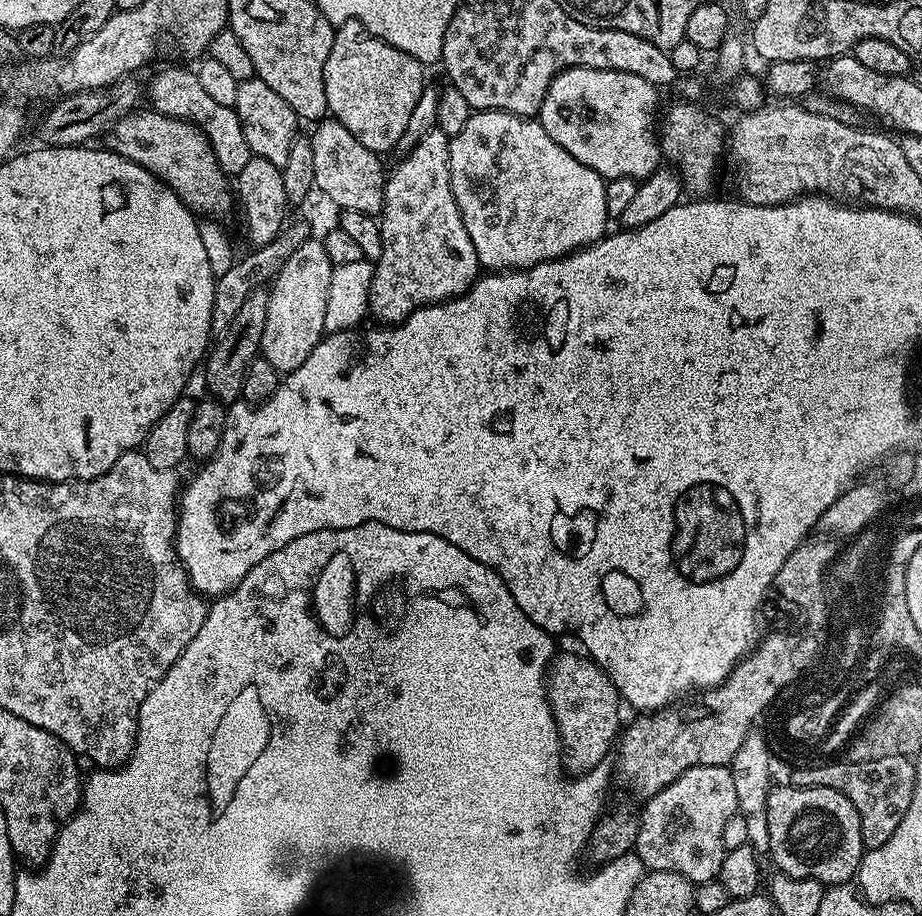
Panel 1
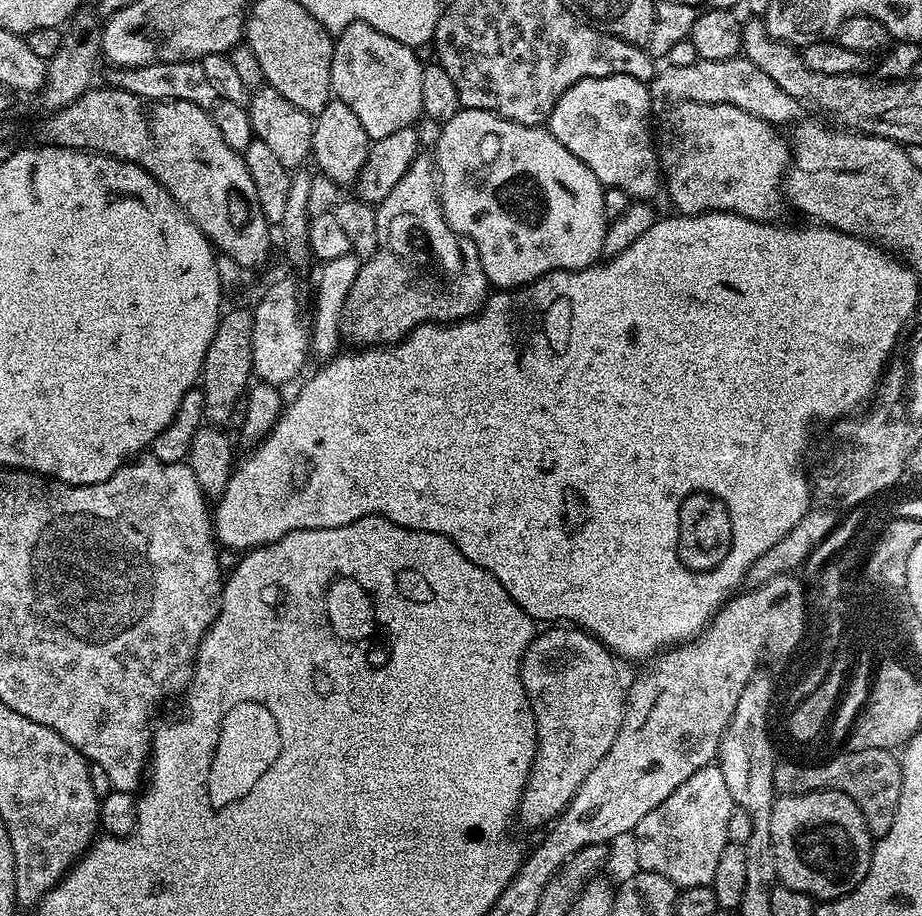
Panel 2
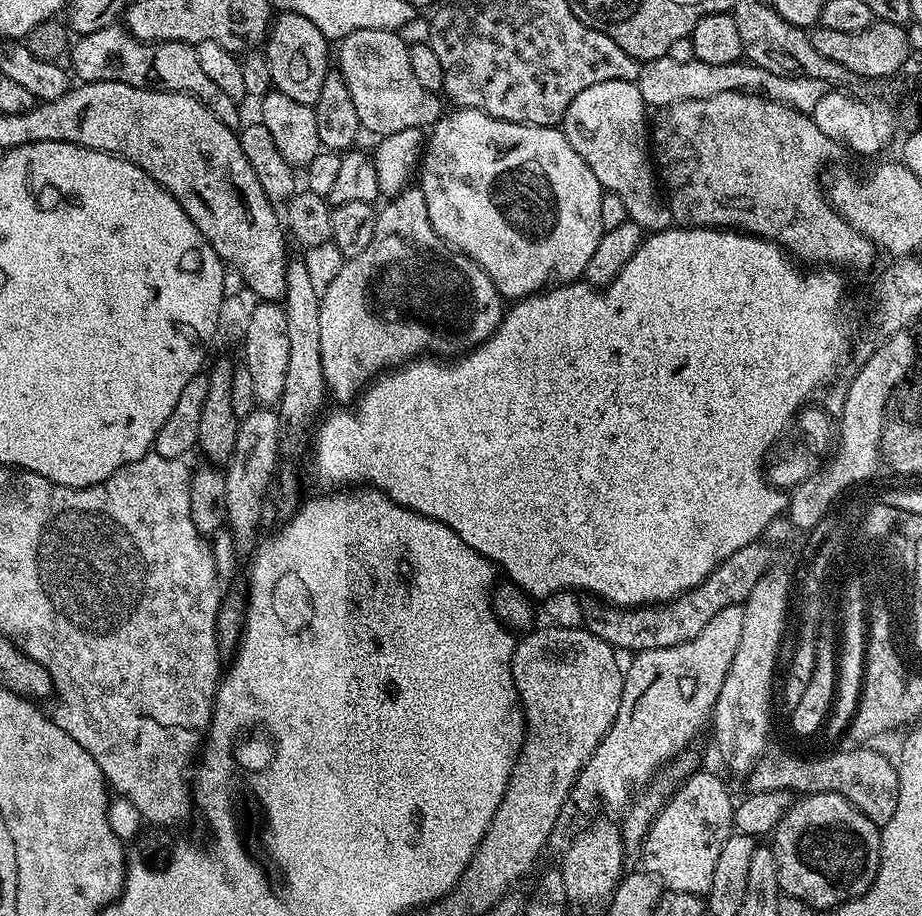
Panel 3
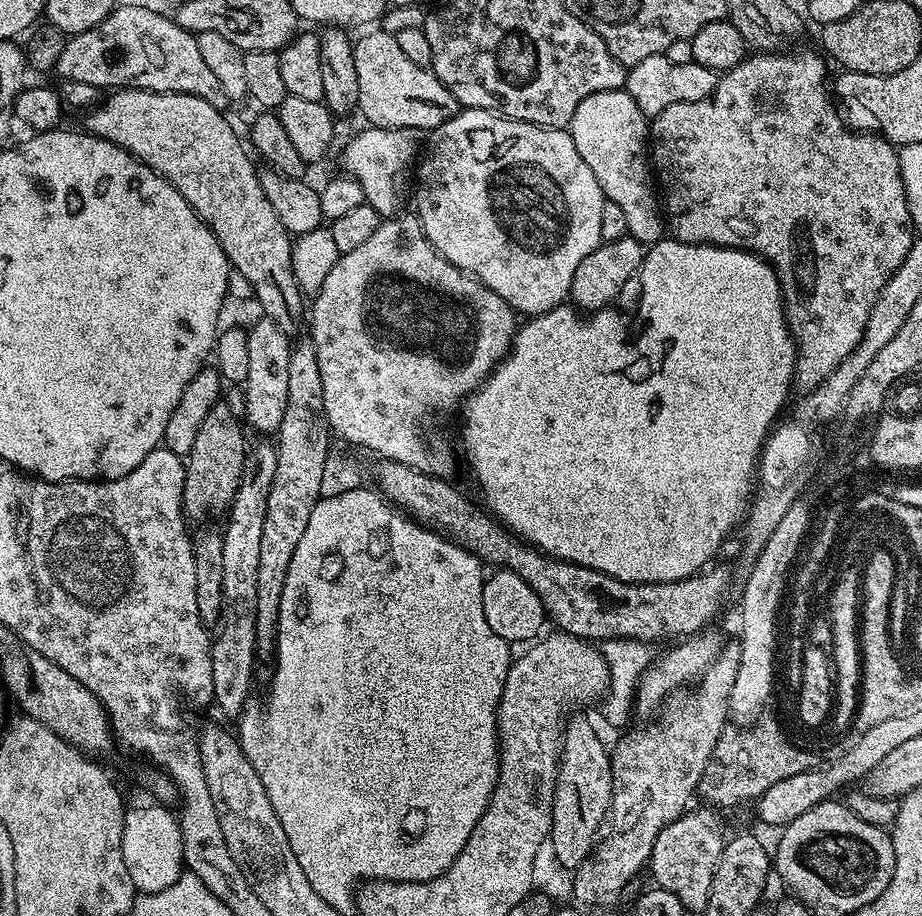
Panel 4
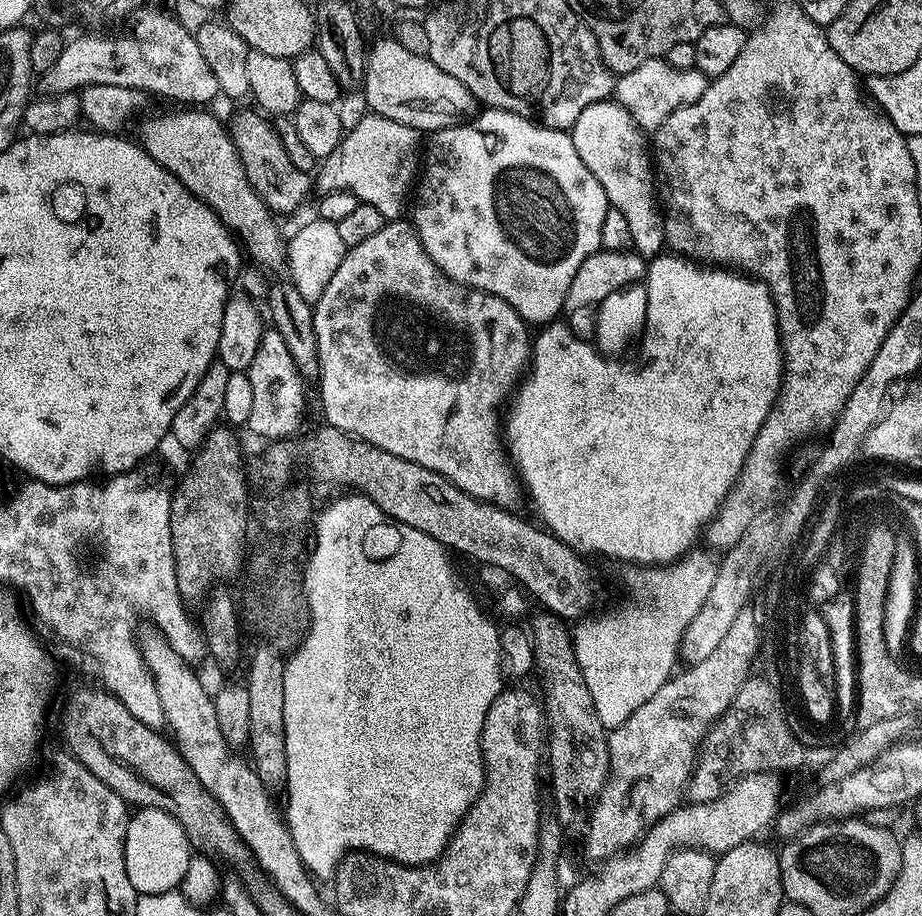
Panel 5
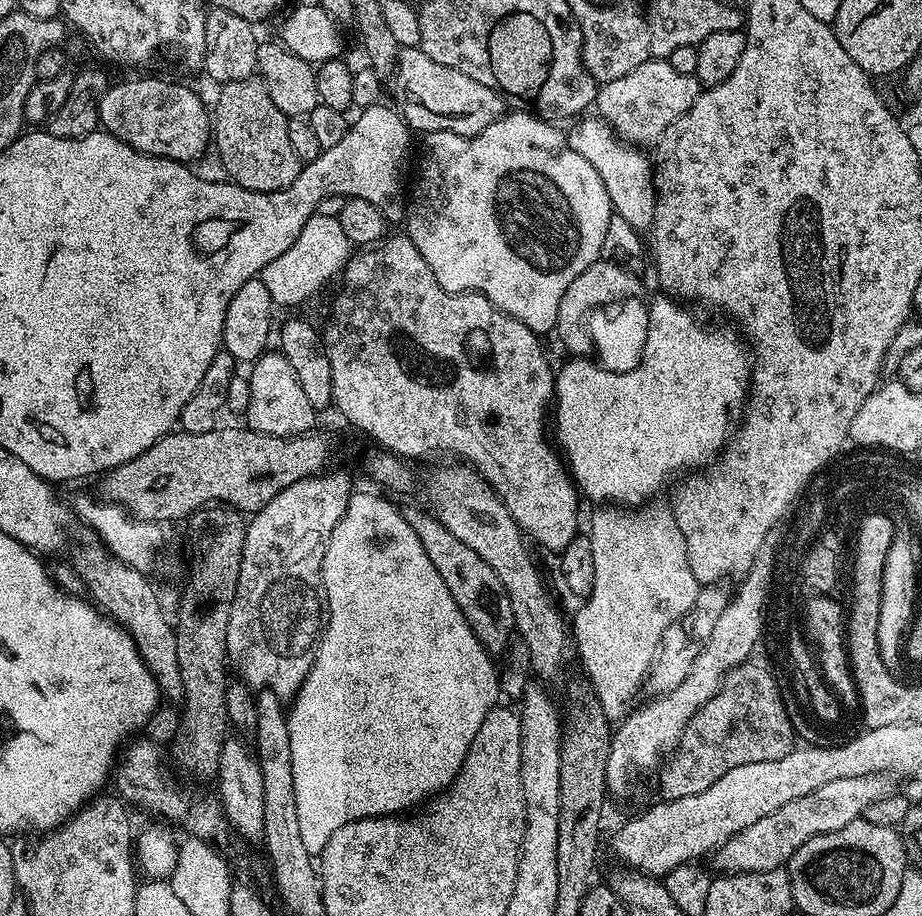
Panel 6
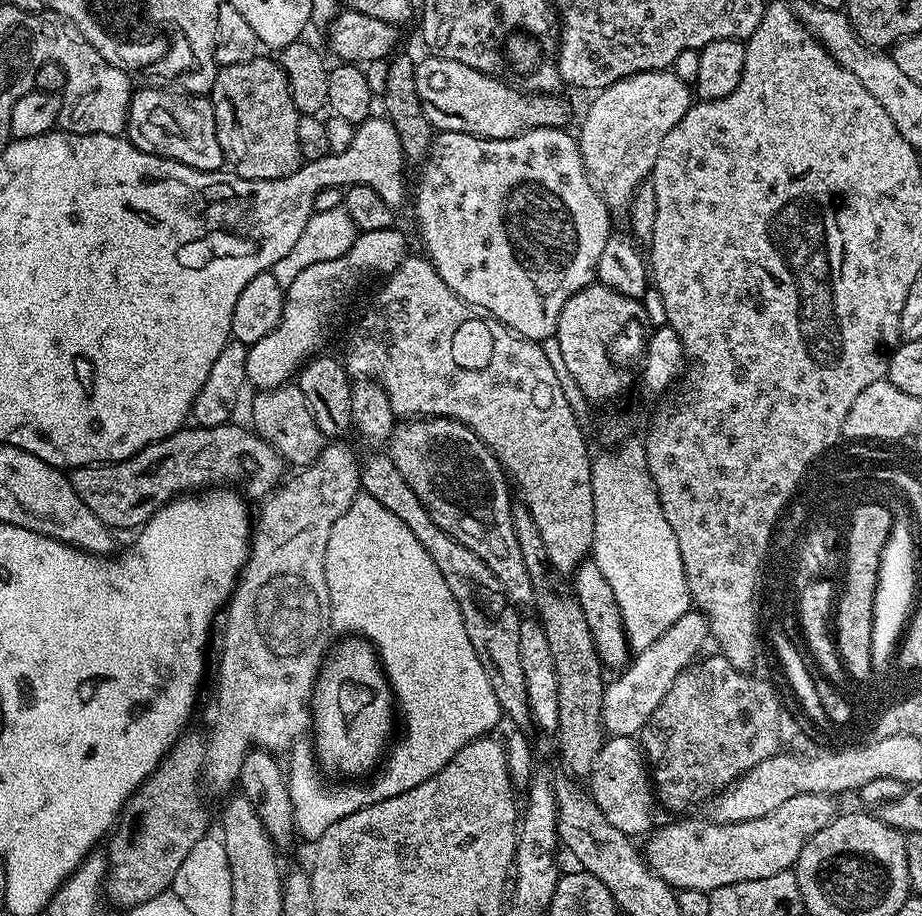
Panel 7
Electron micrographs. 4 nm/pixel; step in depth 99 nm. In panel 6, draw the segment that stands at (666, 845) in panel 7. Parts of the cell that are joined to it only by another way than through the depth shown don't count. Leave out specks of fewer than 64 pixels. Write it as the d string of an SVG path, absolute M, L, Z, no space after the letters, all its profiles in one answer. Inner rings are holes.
M866 774L858 778L834 778L834 782L826 782L826 786L818 786L818 790L810 790L810 794L802 794L802 798L794 798L794 802L786 802L786 806L778 806L774 814L766 814L766 818L758 818L754 826L746 826L734 838L730 838L716 849L716 872L735 874L737 872L765 872L782 868L791 860L793 854L810 838L830 834L834 830L842 830L842 826L850 826L850 822L863 817L866 806L870 802L878 802L886 794L885 777L880 774Z

